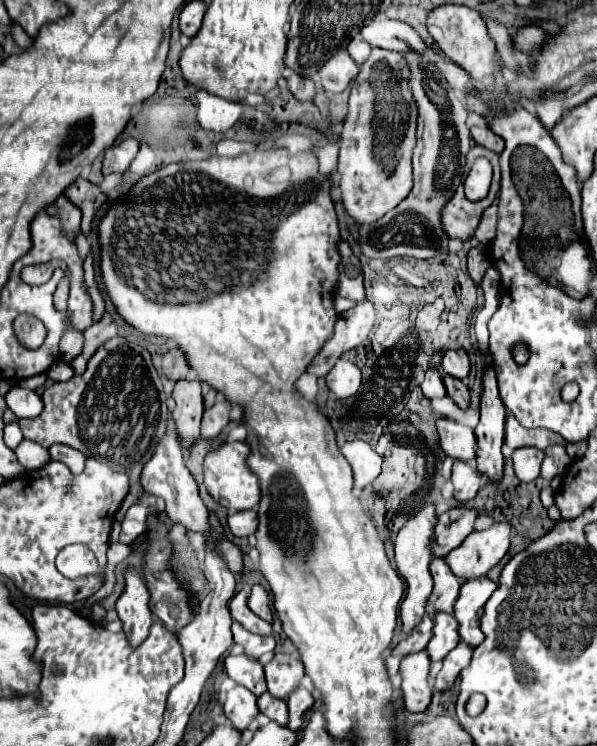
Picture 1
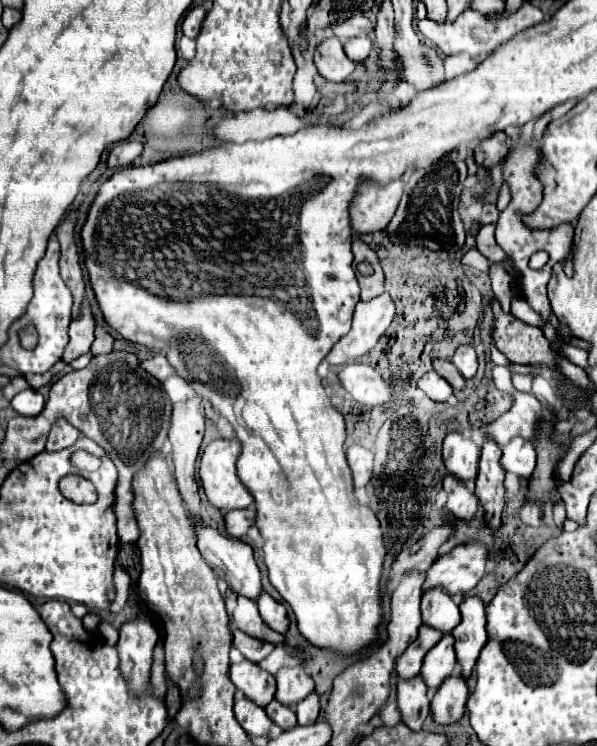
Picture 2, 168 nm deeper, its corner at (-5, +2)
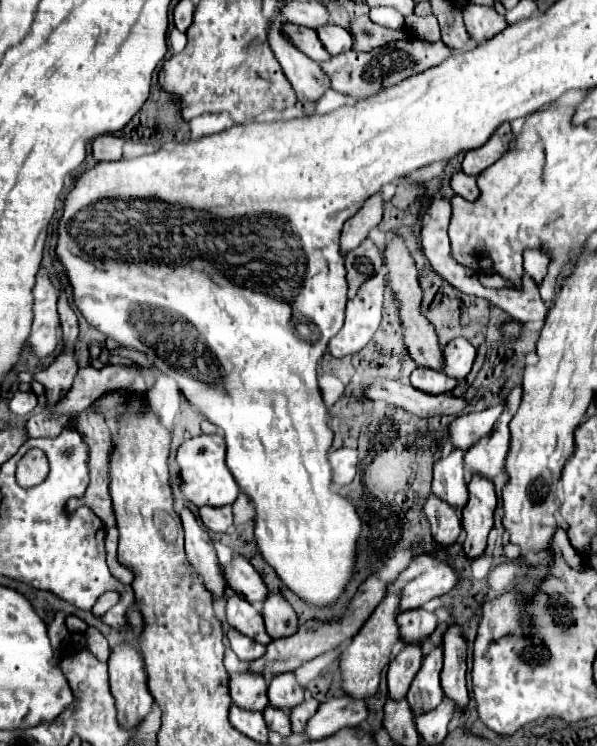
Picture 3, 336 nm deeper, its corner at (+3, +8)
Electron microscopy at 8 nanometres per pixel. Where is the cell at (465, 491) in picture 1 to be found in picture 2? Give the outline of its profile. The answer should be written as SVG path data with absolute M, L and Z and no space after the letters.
M448 474L444 478L444 488L448 492L448 502L446 502L448 512L452 512L454 518L470 520L478 510L478 498L468 488L468 484L462 482L458 476Z

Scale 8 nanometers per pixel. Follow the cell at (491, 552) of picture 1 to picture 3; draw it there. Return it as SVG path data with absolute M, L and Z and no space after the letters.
M428 554L414 556L412 562L388 584L388 594L398 594L398 612L420 608L424 602L438 598L454 588L458 574L444 562Z

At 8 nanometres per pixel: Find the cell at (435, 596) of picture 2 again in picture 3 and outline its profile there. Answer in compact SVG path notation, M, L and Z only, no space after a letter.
M416 608L398 614L398 632L404 646L420 646L436 628L436 614Z

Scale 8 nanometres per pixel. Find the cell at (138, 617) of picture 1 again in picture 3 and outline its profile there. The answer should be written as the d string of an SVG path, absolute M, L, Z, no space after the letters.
M124 644L114 648L114 652L110 654L108 660L108 670L110 670L110 688L112 688L112 696L116 698L116 710L118 710L118 724L124 730L134 730L140 722L144 722L144 718L150 714L152 710L152 694L148 690L146 684L146 672L144 672L144 662L142 656L136 648Z

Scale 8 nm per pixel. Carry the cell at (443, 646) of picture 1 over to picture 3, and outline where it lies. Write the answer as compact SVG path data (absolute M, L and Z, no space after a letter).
M434 648L424 658L422 668L416 674L414 684L410 686L410 692L406 696L414 718L434 710L444 700L444 692L440 688L440 670L442 670L442 650Z

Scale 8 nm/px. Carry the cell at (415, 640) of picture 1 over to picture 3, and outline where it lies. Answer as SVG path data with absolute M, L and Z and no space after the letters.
M420 646L414 648L402 648L400 654L390 662L388 668L388 694L392 700L404 700L406 692L420 670L422 664L422 652Z

